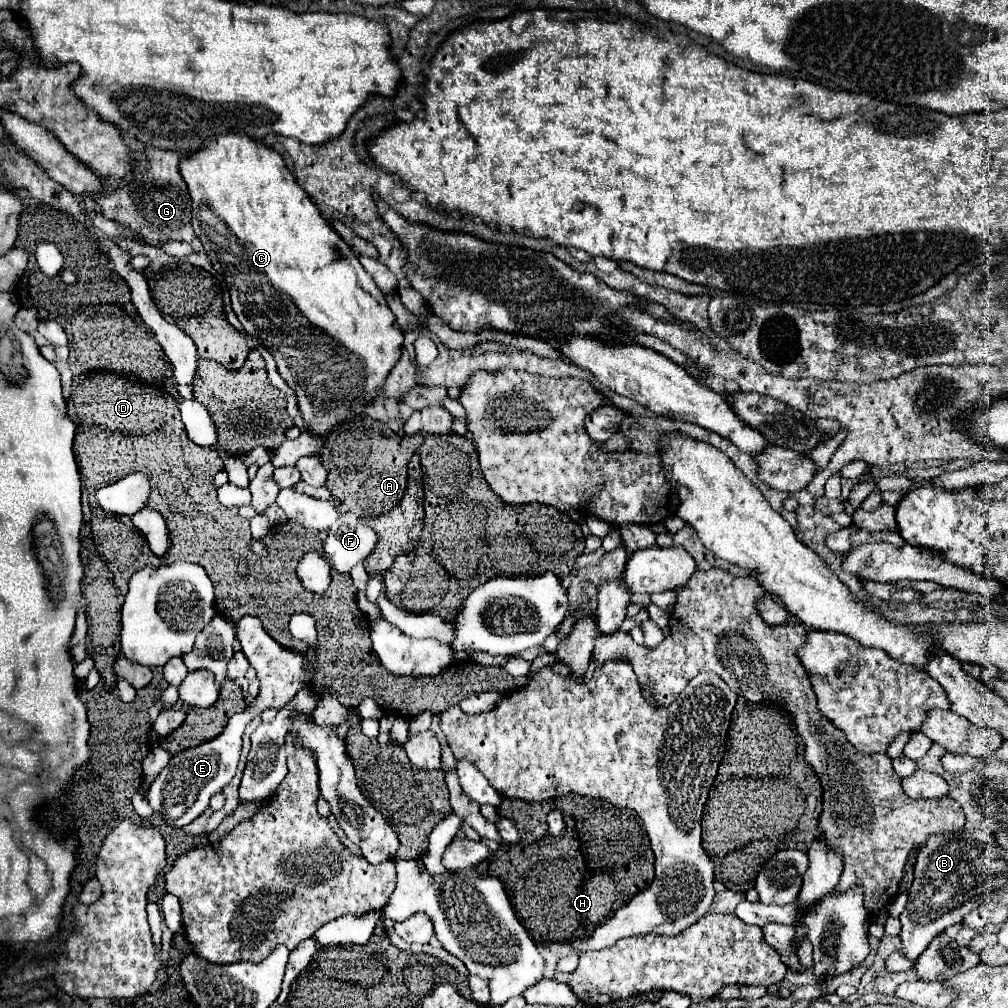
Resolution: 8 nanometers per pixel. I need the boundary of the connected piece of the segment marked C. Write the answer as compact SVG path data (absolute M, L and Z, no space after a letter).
M220 134L220 138L214 138L212 142L206 142L204 146L200 146L200 150L192 152L190 156L184 156L178 170L188 186L188 194L192 200L192 228L194 228L196 236L200 238L204 252L208 254L214 270L226 278L226 284L230 288L232 308L242 322L246 336L252 340L258 340L262 346L266 346L270 350L270 354L276 358L278 372L294 388L294 392L298 396L300 412L302 412L302 418L304 418L308 430L312 434L324 438L332 430L334 424L342 422L346 416L356 414L362 410L362 406L370 404L370 400L380 392L392 366L398 362L400 348L402 348L402 328L396 322L394 312L390 310L382 290L372 282L372 278L366 274L366 270L358 262L358 256L352 252L352 248L322 218L320 210L314 206L314 202L308 198L308 194L298 186L296 178L286 168L284 158L276 150L268 148L264 142L254 140L254 138L244 138L244 134Z

